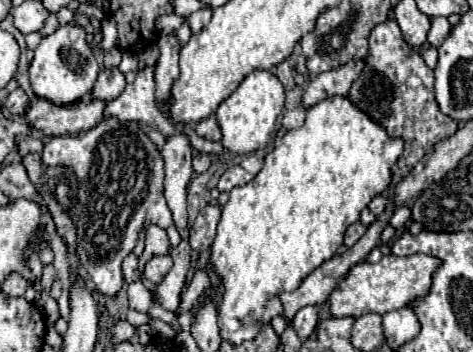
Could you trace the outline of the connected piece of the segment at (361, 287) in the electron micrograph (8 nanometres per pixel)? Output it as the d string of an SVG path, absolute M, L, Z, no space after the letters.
M413 254L413 256L383 256L377 264L361 262L355 264L347 276L335 286L335 290L329 294L329 312L333 318L359 318L369 312L385 314L397 308L407 306L413 298L425 296L431 286L431 276L435 268L439 266L439 260L427 254Z

